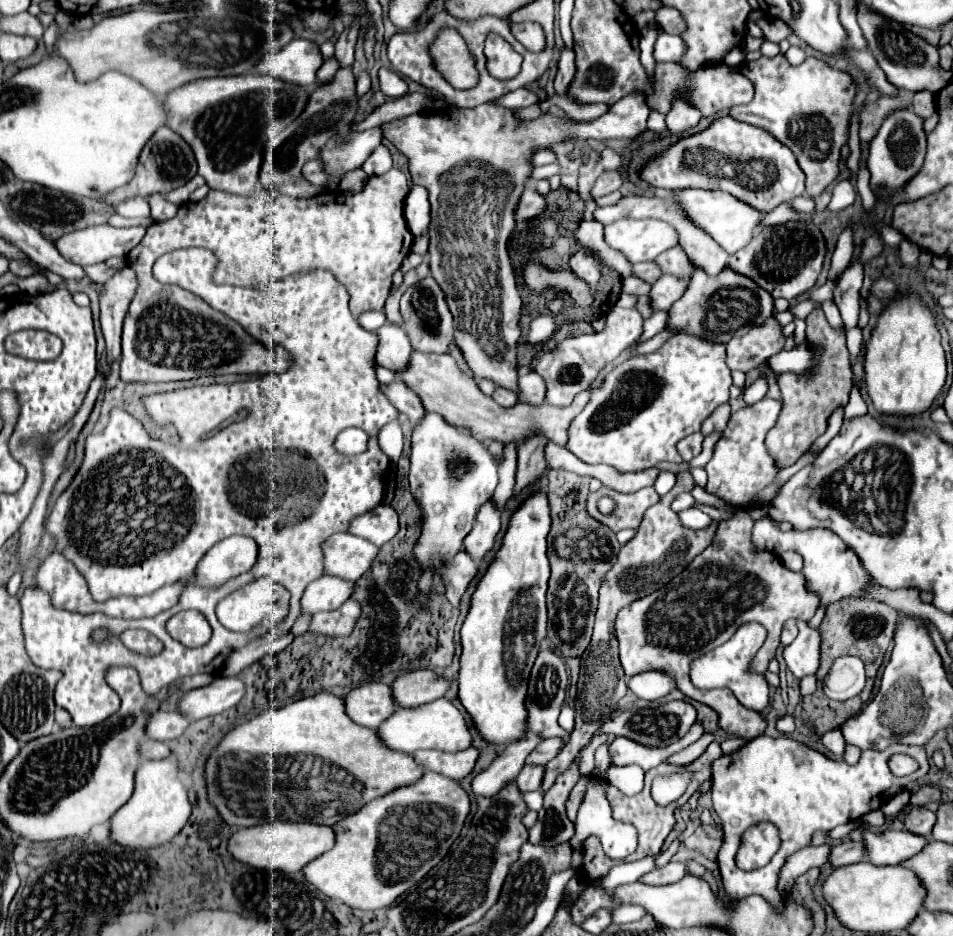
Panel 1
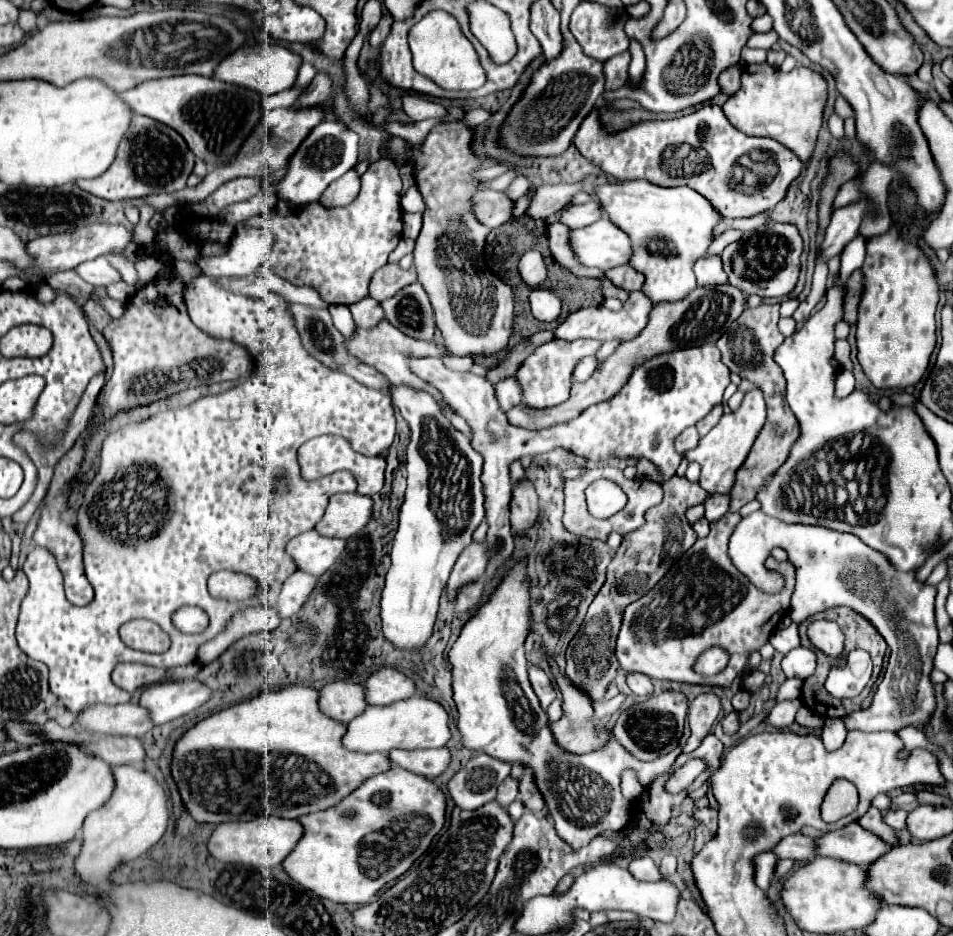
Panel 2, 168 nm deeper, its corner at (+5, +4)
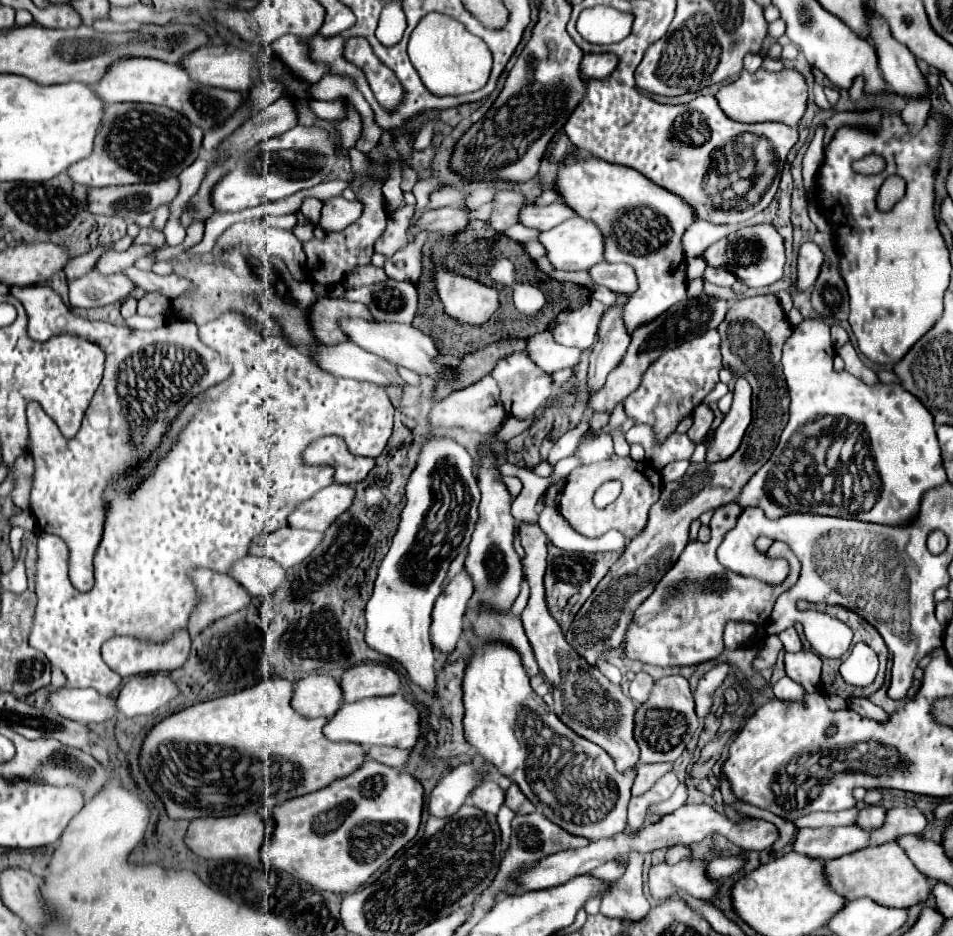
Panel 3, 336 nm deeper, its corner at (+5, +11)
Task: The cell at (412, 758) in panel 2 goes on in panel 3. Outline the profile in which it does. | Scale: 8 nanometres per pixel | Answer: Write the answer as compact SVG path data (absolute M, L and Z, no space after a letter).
M369 747L367 757L375 759L387 767L401 769L409 757L409 751L405 749L395 749L395 747Z

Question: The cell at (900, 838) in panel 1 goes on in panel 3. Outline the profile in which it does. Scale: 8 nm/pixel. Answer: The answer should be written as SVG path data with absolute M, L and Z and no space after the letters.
M855 825L799 829L793 839L793 851L813 859L825 859L825 861L847 855L863 847L867 847L867 831Z

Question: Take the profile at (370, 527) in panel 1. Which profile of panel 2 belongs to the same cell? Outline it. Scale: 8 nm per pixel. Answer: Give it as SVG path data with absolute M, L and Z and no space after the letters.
M339 494L329 500L317 532L331 538L351 538L373 518L373 500L361 494Z

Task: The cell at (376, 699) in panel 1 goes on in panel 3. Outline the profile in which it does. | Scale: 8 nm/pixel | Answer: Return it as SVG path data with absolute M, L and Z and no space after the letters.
M307 675L293 685L293 709L303 717L333 717L341 705L339 683L327 675Z

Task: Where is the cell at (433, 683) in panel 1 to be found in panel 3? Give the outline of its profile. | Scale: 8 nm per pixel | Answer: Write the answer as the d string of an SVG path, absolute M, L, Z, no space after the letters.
M369 663L347 669L339 679L345 703L375 695L395 695L399 691L399 685L399 675L391 667Z

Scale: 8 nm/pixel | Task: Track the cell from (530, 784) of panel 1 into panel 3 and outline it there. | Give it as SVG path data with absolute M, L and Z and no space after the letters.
M483 781L471 791L471 805L485 813L497 815L499 807L503 805L503 797L505 793L499 789L495 781Z

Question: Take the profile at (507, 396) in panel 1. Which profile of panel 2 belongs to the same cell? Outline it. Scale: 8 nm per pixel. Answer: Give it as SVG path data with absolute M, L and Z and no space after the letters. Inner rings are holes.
M703 344L703 346L693 346L693 348L681 348L681 350L673 350L673 352L665 352L665 354L657 354L649 360L645 360L641 366L637 366L633 370L633 374L629 376L629 380L625 382L625 386L611 396L609 400L603 400L599 404L589 406L585 412L581 412L575 420L565 422L565 424L555 424L551 428L545 428L538 431L525 430L511 426L507 422L505 412L499 406L497 394L495 394L495 384L491 384L487 378L483 376L475 376L475 374L463 374L463 372L453 372L449 370L441 360L435 358L423 358L423 360L411 360L411 370L421 376L423 380L427 380L429 384L433 384L445 398L445 402L459 414L463 416L469 426L473 428L473 438L471 444L477 448L477 452L485 458L483 464L483 494L485 494L485 512L487 512L487 520L489 520L489 530L487 530L487 548L489 548L489 566L487 566L487 576L493 576L495 570L499 566L505 564L505 560L511 556L513 552L513 536L511 536L511 524L509 524L509 500L511 500L511 480L509 480L509 464L515 458L521 456L537 456L543 452L551 452L551 450L565 450L571 452L587 462L605 462L611 458L619 458L619 460L631 460L631 458L647 458L649 462L657 464L663 472L663 478L671 478L675 474L675 470L681 464L681 456L675 452L673 448L673 440L689 426L695 426L715 404L719 404L723 400L723 390L727 388L729 380L729 368L721 362L721 354L717 350L715 344ZM653 444L659 444L657 448L653 448Z

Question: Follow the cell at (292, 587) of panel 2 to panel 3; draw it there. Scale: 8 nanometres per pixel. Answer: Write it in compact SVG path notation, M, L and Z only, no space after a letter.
M249 555L237 559L229 569L229 575L239 581L247 589L247 593L263 599L269 599L271 593L279 587L279 581L283 581L283 573L283 567L275 561Z

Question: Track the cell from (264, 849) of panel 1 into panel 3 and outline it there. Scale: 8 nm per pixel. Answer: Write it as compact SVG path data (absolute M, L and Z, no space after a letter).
M259 813L231 815L231 817L203 817L189 823L185 833L185 845L203 859L233 859L233 857L259 857L263 839L269 839L273 833L273 821Z

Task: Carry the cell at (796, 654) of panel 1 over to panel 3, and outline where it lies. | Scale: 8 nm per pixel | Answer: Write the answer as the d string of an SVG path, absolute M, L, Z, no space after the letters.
M799 651L799 653L785 653L785 671L787 677L803 685L807 693L819 691L819 679L821 679L821 659L811 651Z

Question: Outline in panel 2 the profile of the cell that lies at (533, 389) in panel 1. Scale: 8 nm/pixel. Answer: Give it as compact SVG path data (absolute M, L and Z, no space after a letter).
M507 378L495 384L497 396L499 396L499 404L503 408L503 412L511 410L513 406L517 406L523 400L523 388L519 386L517 378Z

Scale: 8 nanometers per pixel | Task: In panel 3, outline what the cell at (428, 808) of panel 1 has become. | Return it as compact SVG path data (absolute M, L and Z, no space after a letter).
M363 761L359 769L333 781L325 789L293 797L281 805L271 807L267 815L275 821L275 831L269 843L263 843L261 859L323 891L353 893L367 881L367 877L371 877L385 861L389 861L417 835L421 809L423 787L413 775L379 765L377 761Z

